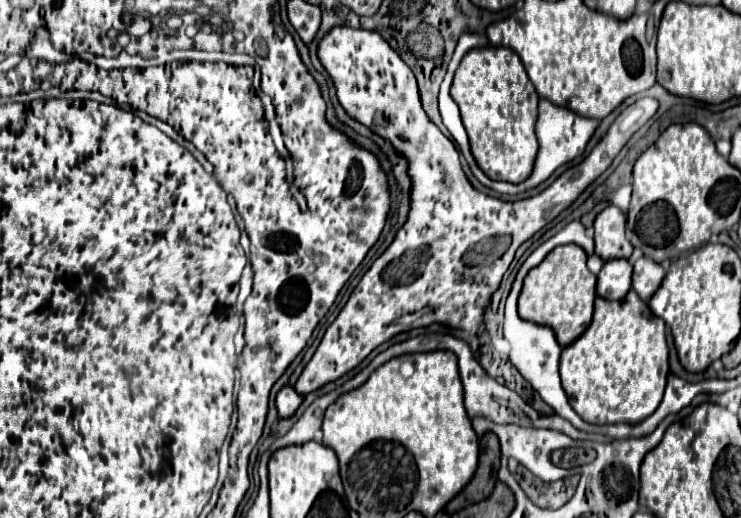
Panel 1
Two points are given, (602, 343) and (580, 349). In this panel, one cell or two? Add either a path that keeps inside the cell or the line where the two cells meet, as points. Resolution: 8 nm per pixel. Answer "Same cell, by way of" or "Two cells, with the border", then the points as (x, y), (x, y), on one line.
Same cell, by way of (590, 340)

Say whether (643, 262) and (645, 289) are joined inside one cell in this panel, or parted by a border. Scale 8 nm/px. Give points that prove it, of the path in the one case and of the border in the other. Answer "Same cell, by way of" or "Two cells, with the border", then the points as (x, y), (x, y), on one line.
Same cell, by way of (647, 274), (642, 288)

